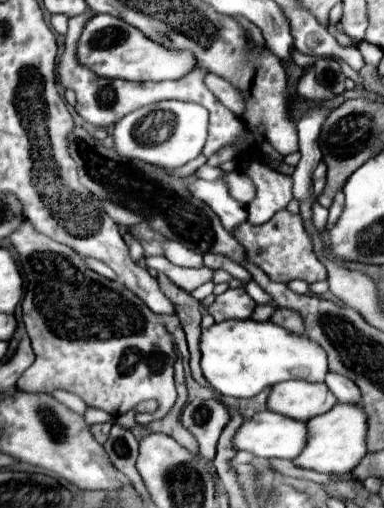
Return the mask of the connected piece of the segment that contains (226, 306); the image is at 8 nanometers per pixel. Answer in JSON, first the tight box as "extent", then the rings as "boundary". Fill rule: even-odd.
{"extent":[208,289,256,323],"boundary":[[[228,289],[208,307],[216,323],[226,319],[250,319],[256,304],[245,289]]]}

